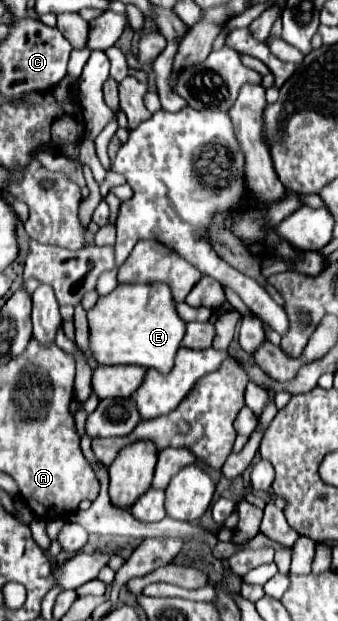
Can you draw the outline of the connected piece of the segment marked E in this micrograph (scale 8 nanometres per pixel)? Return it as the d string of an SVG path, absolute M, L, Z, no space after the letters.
M166 282L118 284L116 290L112 290L108 296L98 298L96 306L88 312L88 324L90 348L98 364L138 364L146 368L158 368L160 372L170 372L174 368L174 358L186 332L186 322L178 316L176 302Z

